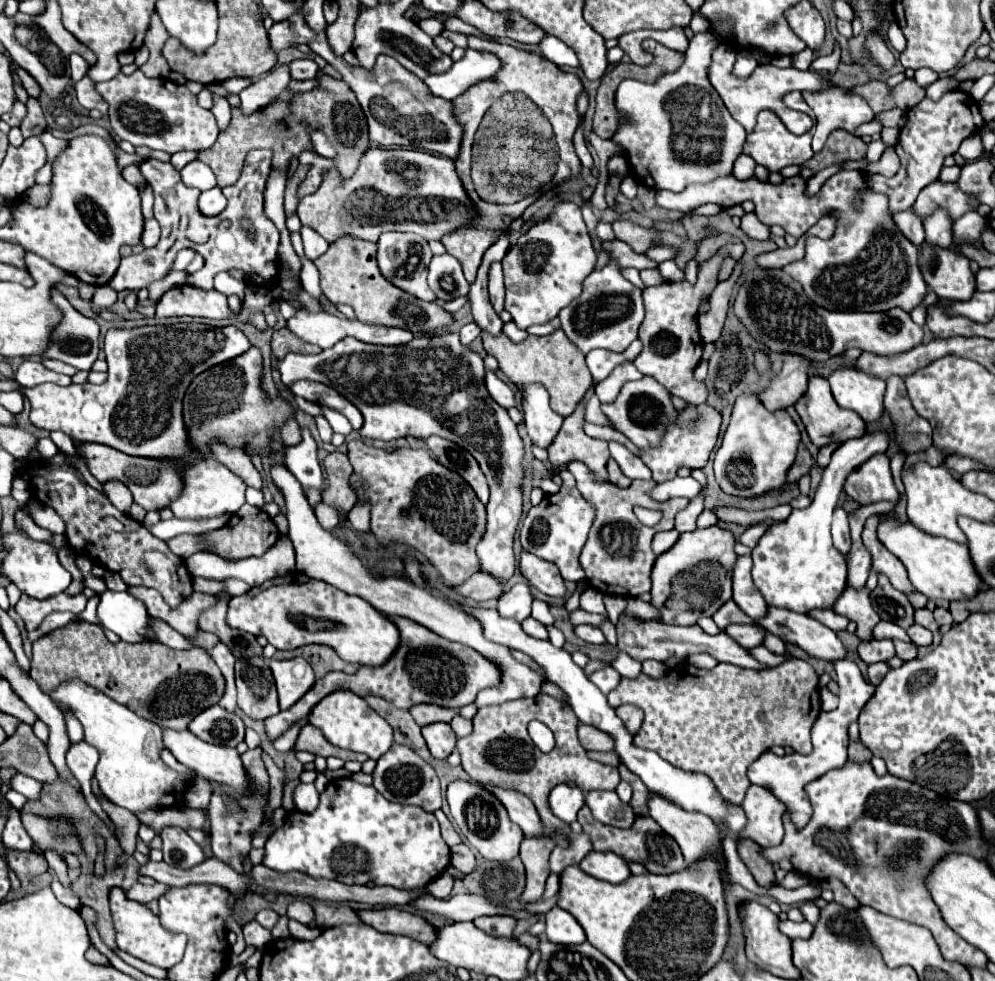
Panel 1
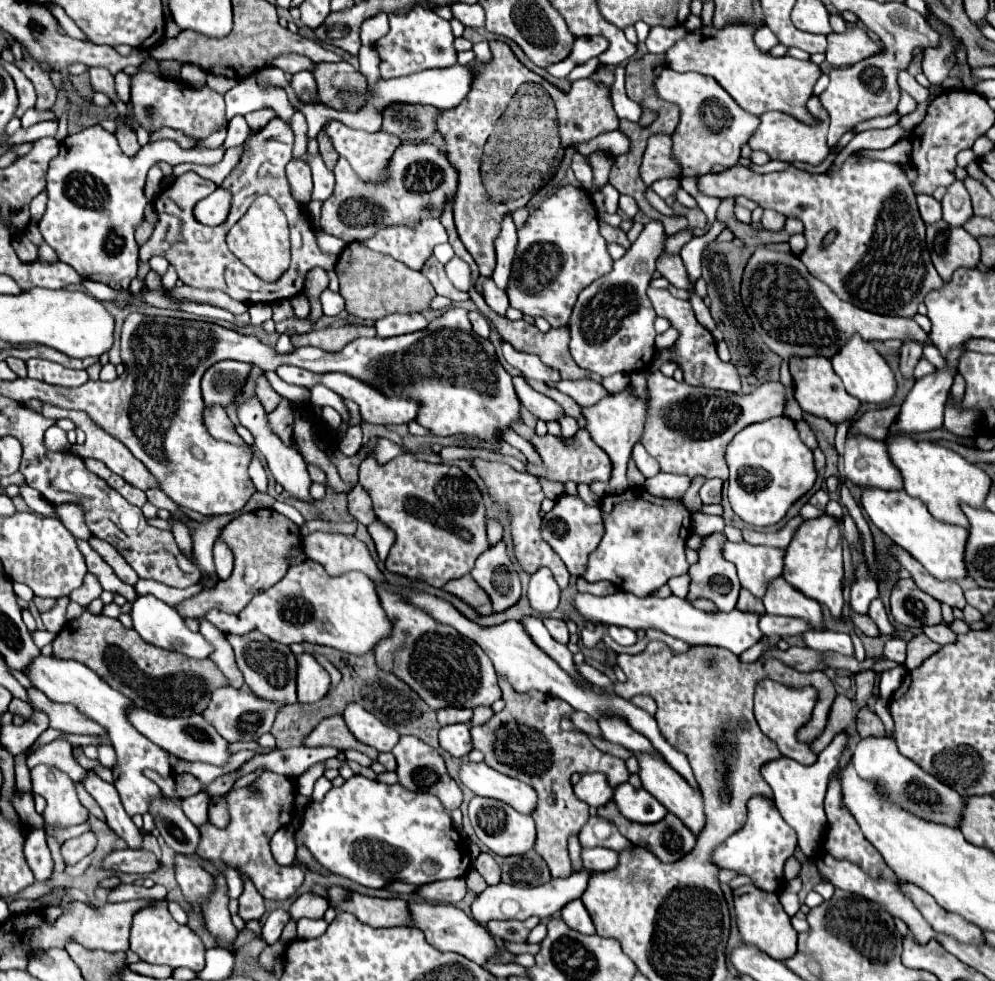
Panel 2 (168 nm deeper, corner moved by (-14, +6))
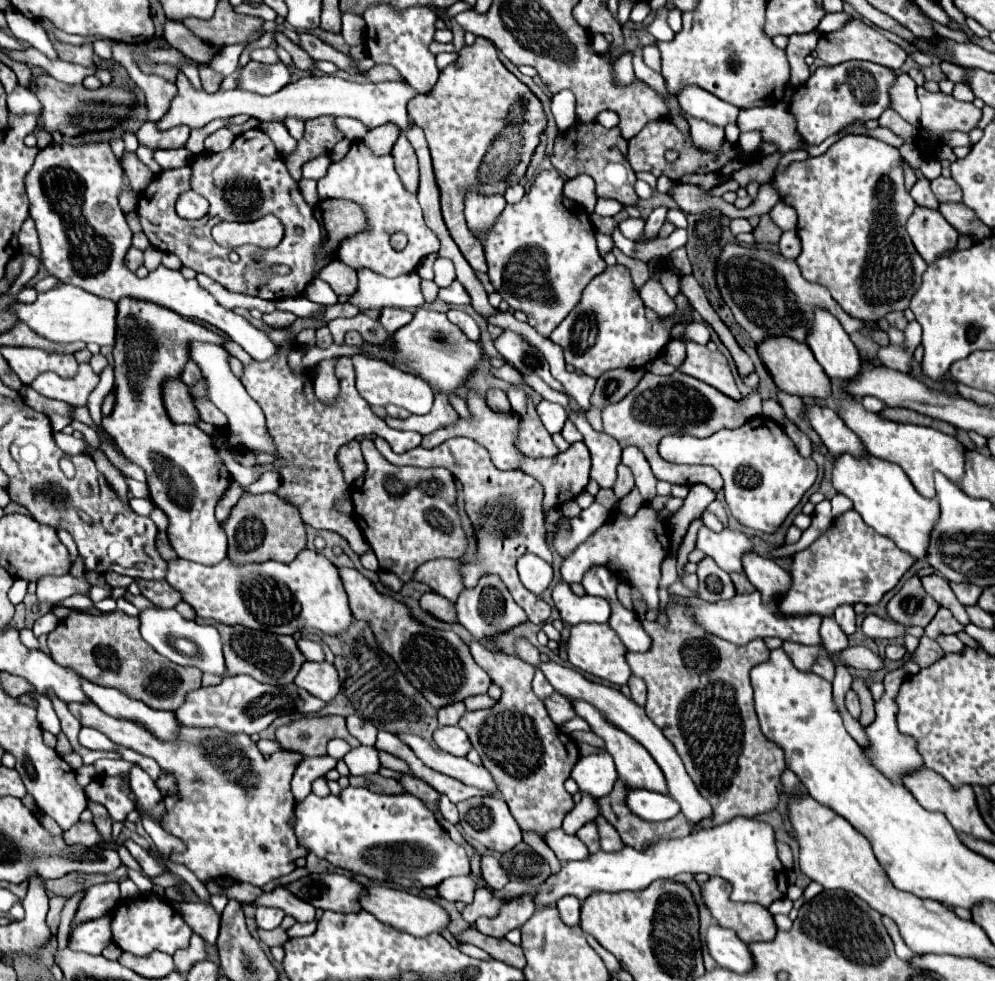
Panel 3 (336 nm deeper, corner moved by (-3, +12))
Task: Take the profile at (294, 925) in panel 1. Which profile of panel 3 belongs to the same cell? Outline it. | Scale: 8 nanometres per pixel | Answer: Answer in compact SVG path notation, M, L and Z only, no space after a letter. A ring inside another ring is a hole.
M314 920L314 922L308 922L308 924L296 922L296 924L288 930L288 936L290 936L290 938L294 938L294 936L308 936L308 934L312 934L314 930L316 930L316 920Z

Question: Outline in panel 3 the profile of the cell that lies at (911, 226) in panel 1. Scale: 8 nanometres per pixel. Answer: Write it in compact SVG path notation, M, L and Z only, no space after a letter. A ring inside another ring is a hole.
M922 178L914 184L910 196L914 198L914 202L918 206L926 206L926 208L938 208L940 206L940 202L936 200L936 196L930 190L930 180L926 180L926 178Z

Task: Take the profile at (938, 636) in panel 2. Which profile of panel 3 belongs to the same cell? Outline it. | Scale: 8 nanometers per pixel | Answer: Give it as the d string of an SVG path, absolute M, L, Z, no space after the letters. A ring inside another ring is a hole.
M938 636L936 642L940 644L940 648L946 652L946 654L962 654L964 652L964 644L958 640L958 636Z

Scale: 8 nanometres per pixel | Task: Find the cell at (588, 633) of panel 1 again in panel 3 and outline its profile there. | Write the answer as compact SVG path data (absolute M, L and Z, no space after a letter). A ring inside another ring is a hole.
M614 598L610 602L610 606L612 606L612 616L610 616L608 624L622 638L624 646L630 652L648 652L652 646L652 638L644 632L640 618L632 610L626 610L618 602L618 598Z

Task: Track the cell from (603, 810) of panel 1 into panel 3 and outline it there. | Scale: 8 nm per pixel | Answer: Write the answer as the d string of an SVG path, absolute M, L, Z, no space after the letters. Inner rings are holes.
M630 790L628 792L628 806L644 820L670 820L680 812L680 804L670 798L668 794L650 792L650 790Z

